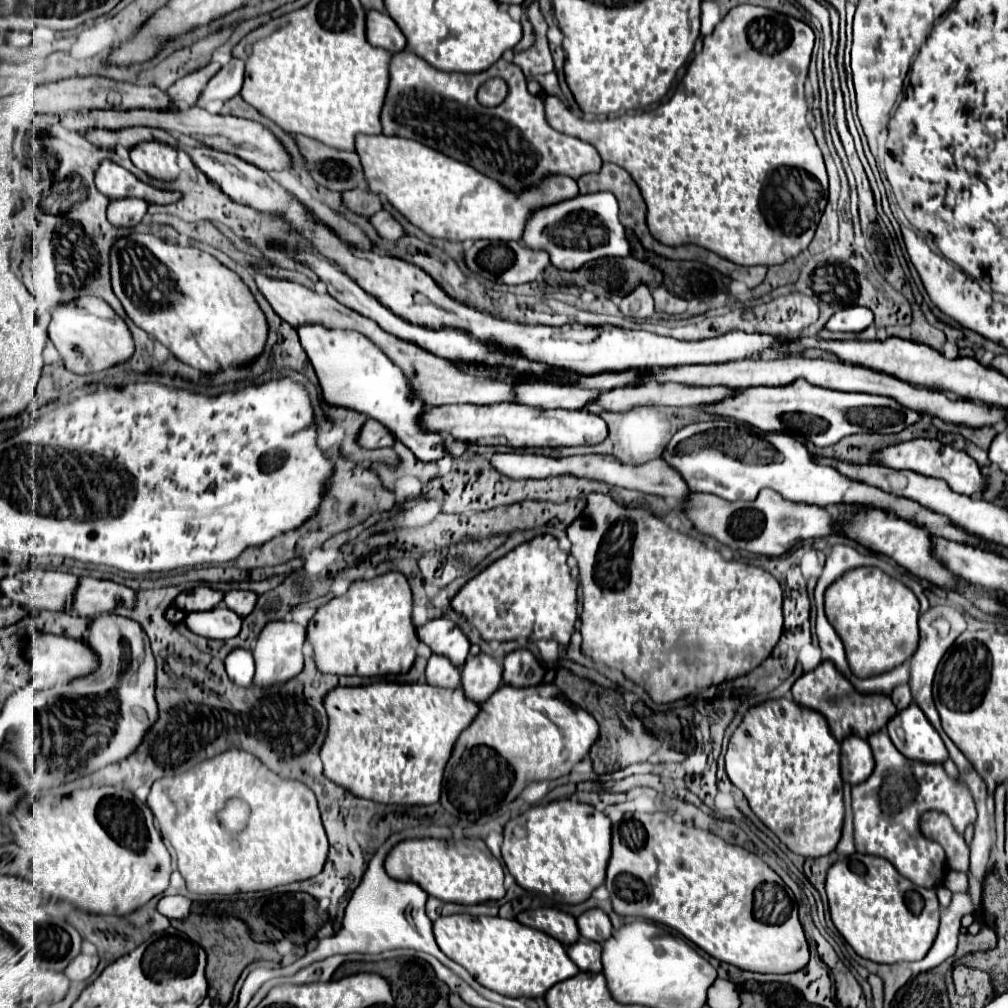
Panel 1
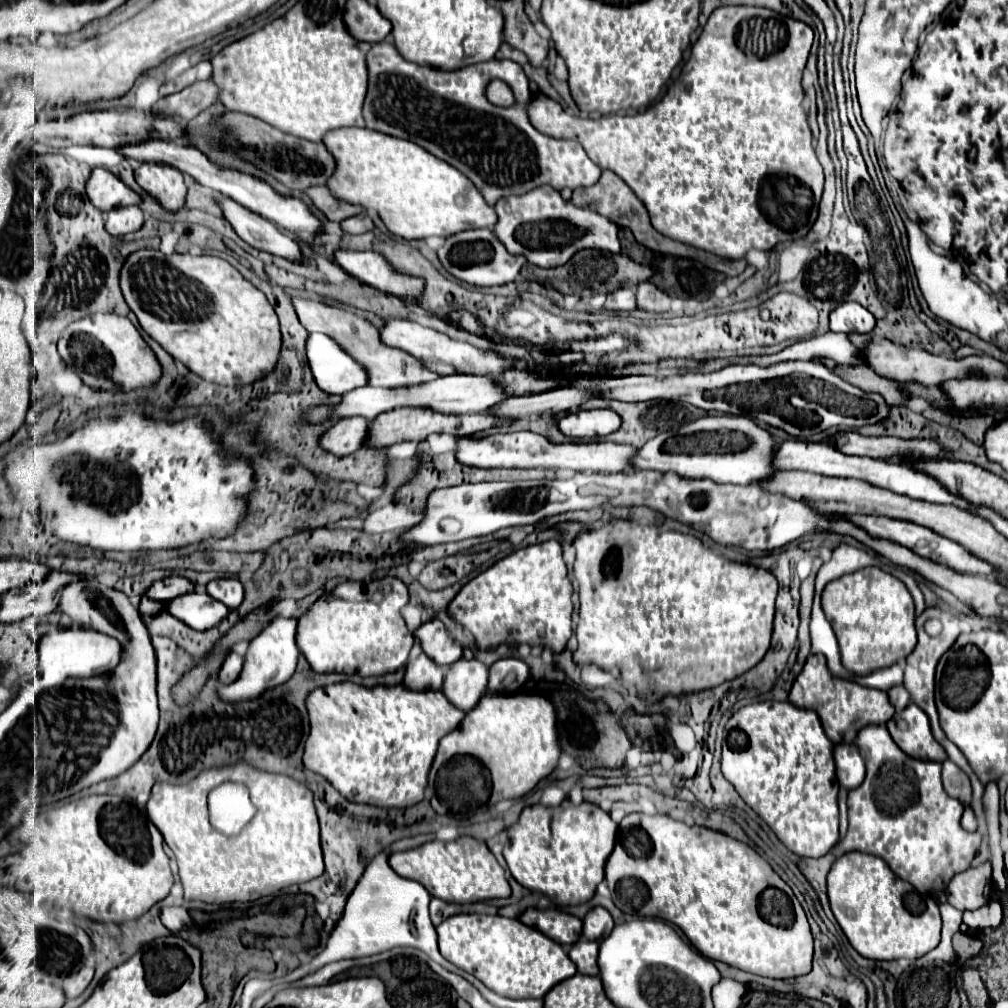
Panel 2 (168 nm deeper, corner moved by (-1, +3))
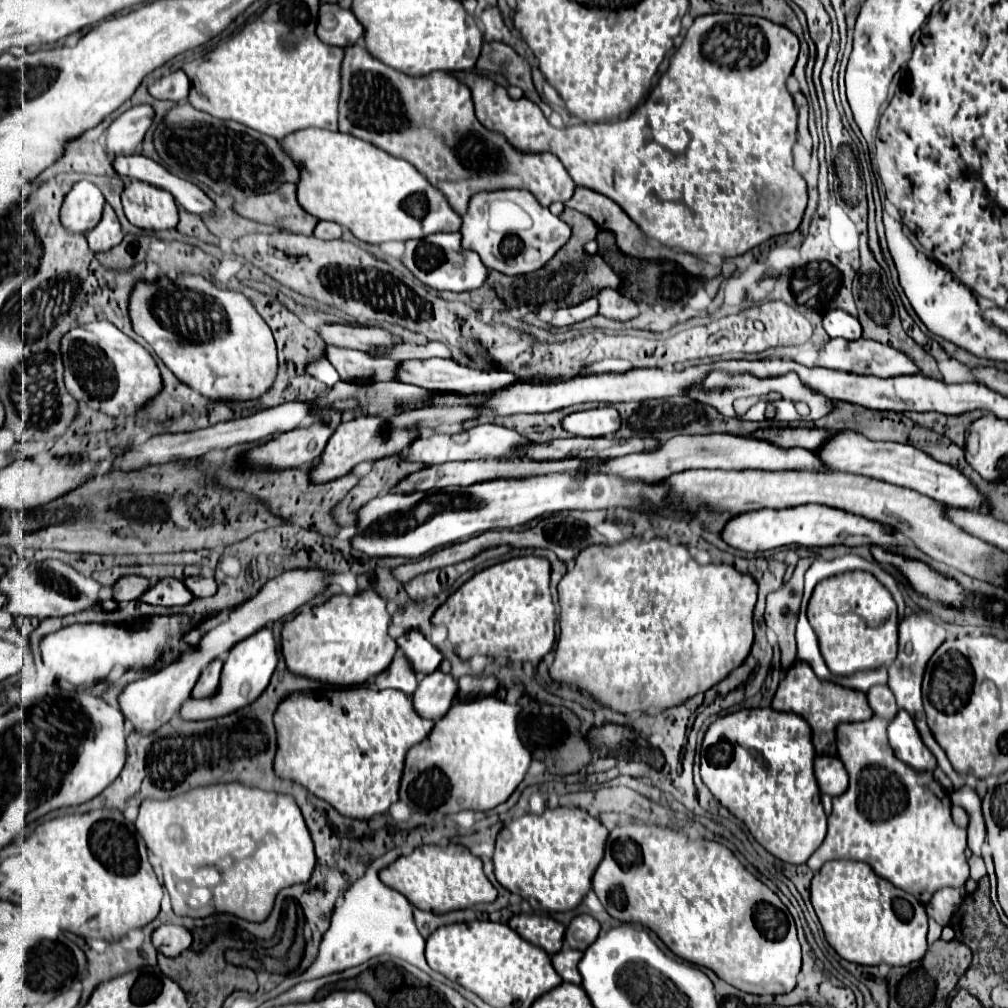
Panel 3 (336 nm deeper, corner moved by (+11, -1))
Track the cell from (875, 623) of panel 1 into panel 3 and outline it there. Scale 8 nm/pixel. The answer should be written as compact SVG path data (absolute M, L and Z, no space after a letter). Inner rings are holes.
M849 571L823 579L813 589L807 607L807 619L819 637L819 649L833 675L845 677L857 671L877 669L881 665L889 665L897 657L897 605L891 593L867 571Z

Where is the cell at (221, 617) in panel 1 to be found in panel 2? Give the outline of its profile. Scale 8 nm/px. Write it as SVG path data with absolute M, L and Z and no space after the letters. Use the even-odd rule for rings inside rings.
M189 593L175 597L175 601L167 603L167 611L195 631L213 629L231 613L223 603L215 601L207 593Z

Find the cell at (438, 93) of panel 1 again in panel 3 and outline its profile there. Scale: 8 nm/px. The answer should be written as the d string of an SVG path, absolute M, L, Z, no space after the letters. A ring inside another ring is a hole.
M361 41L345 47L345 57L341 65L341 95L339 95L339 131L369 141L371 145L391 153L393 157L405 159L419 173L437 185L437 189L447 197L447 203L455 209L455 213L463 215L467 211L467 203L471 195L479 191L495 191L495 189L527 189L535 195L535 199L549 207L555 201L569 201L575 183L565 171L563 163L553 153L541 155L525 155L517 153L499 133L487 131L475 117L473 99L469 89L451 77L449 73L429 73L421 77L409 77L393 67L383 65L379 59L371 57Z

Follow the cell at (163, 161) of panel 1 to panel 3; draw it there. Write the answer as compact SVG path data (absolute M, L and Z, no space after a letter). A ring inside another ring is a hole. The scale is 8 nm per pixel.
M133 179L123 195L123 211L129 223L145 231L175 229L179 223L177 205L171 193Z

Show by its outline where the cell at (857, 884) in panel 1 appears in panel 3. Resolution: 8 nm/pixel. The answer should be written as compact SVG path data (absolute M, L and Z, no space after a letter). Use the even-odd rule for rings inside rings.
M829 861L811 879L811 905L819 917L829 945L847 961L859 965L909 965L921 961L927 951L928 916L923 903L875 875L861 861Z

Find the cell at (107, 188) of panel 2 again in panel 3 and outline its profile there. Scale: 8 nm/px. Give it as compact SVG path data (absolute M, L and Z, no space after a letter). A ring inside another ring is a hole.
M79 181L65 195L61 215L59 215L61 225L69 233L87 233L99 223L103 205L105 199L101 191L89 181Z

